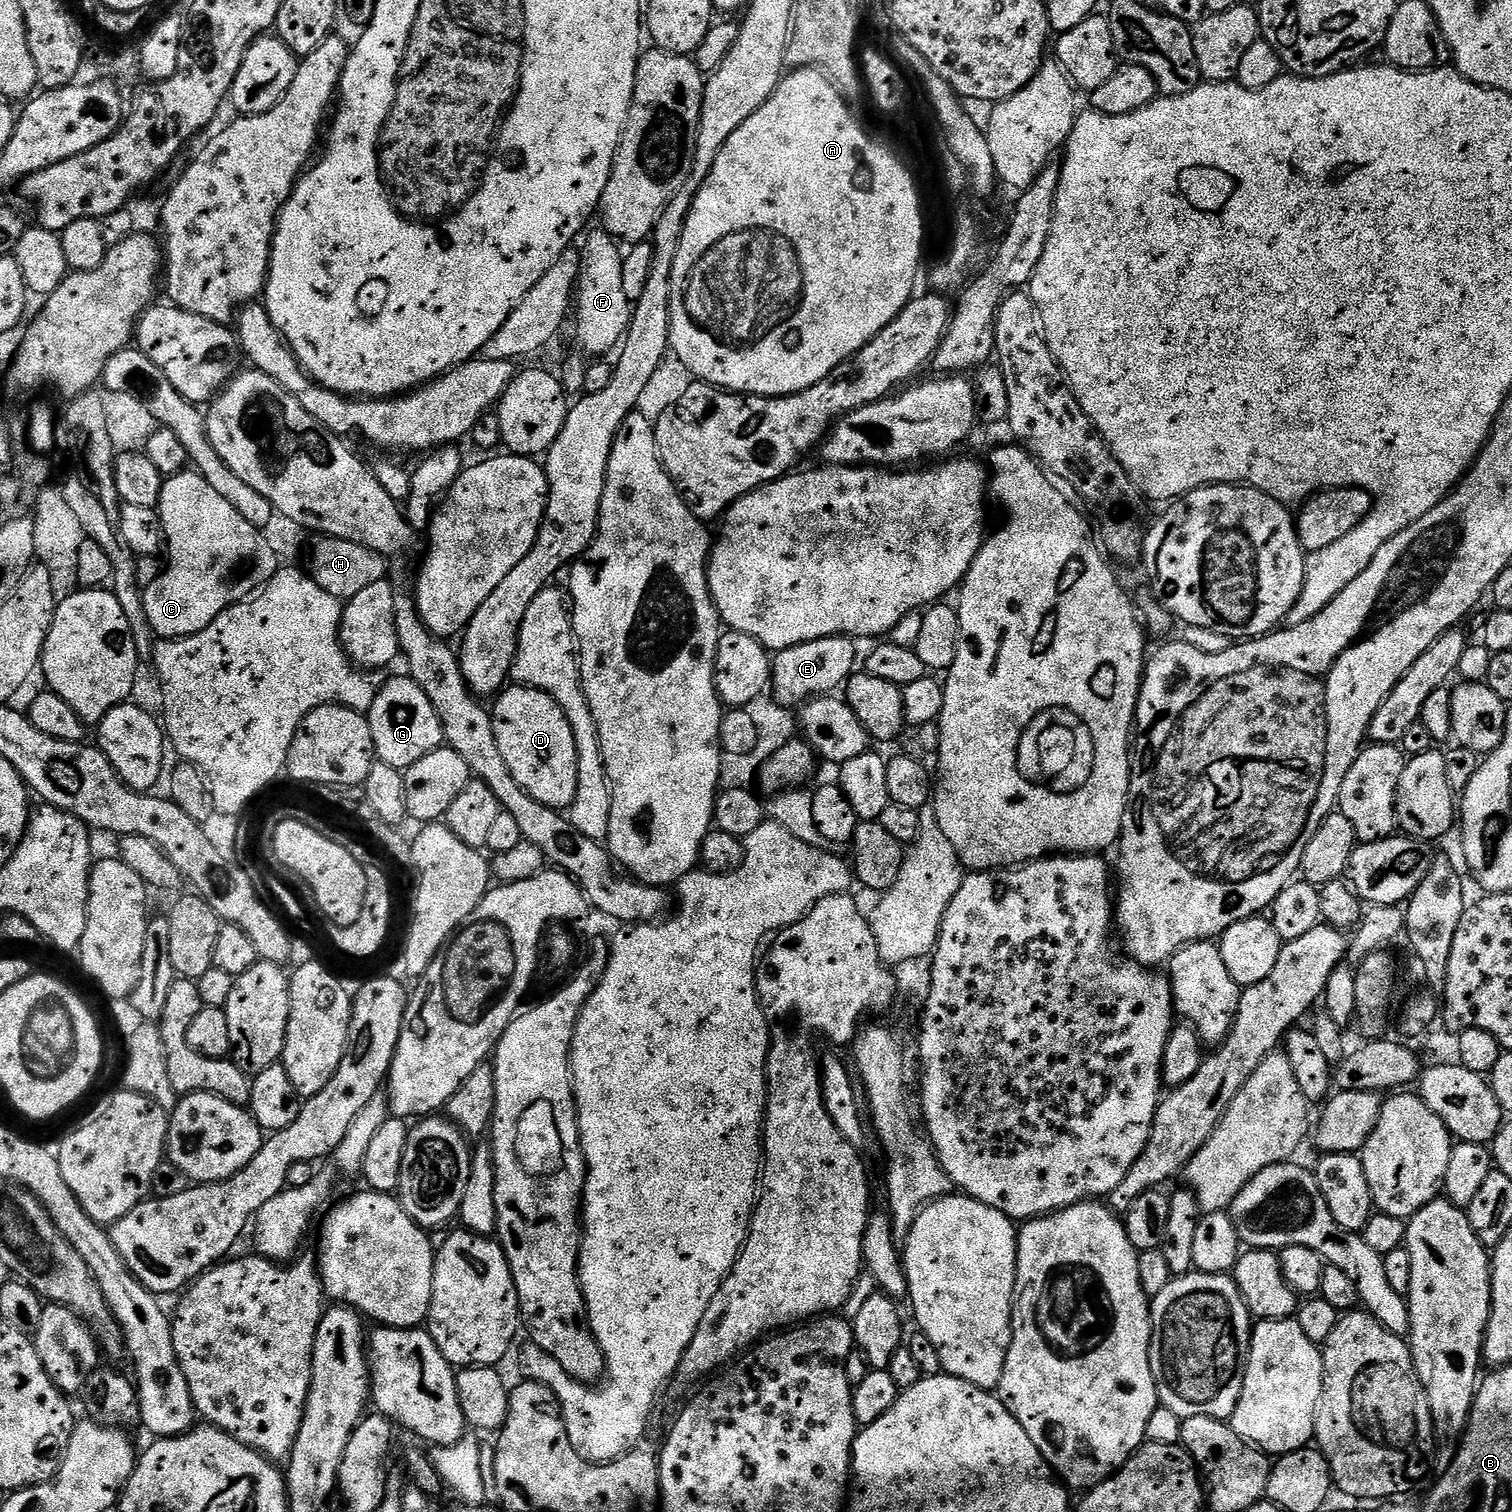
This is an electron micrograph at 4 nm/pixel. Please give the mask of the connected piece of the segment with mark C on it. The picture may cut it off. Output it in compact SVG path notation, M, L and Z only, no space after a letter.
M181 470L167 477L156 509L163 523L165 562L159 578L143 591L143 597L146 617L159 639L180 639L200 633L218 614L264 587L280 567L261 529L252 526L195 470Z

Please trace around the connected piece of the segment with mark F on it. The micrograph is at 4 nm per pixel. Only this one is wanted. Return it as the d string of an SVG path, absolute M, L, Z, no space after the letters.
M596 226L592 231L589 229L585 238L576 289L576 312L578 308L579 318L576 324L576 340L592 358L600 358L603 357L600 355L608 353L612 347L615 349L627 335L634 306L623 291L624 258L616 238L600 226Z

